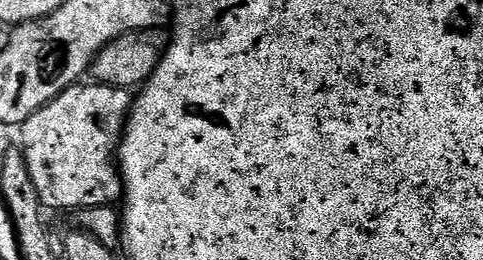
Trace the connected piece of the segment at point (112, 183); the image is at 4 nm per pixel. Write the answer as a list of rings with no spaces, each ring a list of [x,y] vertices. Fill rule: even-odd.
[[[88,82],[68,87],[19,127],[19,143],[23,148],[26,168],[42,208],[54,207],[57,211],[77,213],[90,207],[113,205],[122,198],[121,172],[115,162],[115,152],[125,130],[125,121],[129,118],[134,96],[124,87]]]

